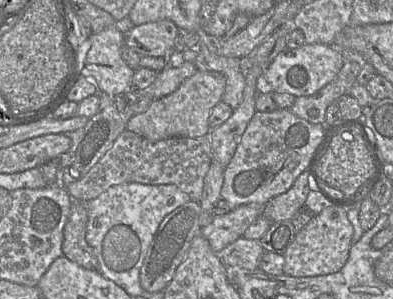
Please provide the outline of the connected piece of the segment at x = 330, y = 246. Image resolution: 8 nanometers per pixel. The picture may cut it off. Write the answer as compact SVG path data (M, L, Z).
M331 205L301 230L297 231L294 241L284 253L284 274L293 277L327 275L340 271L346 264L354 228L348 219L347 209Z

